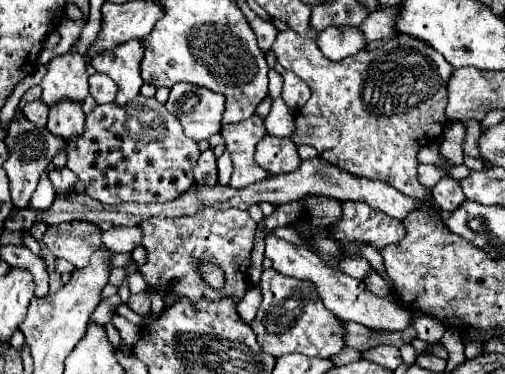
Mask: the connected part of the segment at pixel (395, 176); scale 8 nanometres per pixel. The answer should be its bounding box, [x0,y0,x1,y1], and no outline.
[273,29,455,197]

